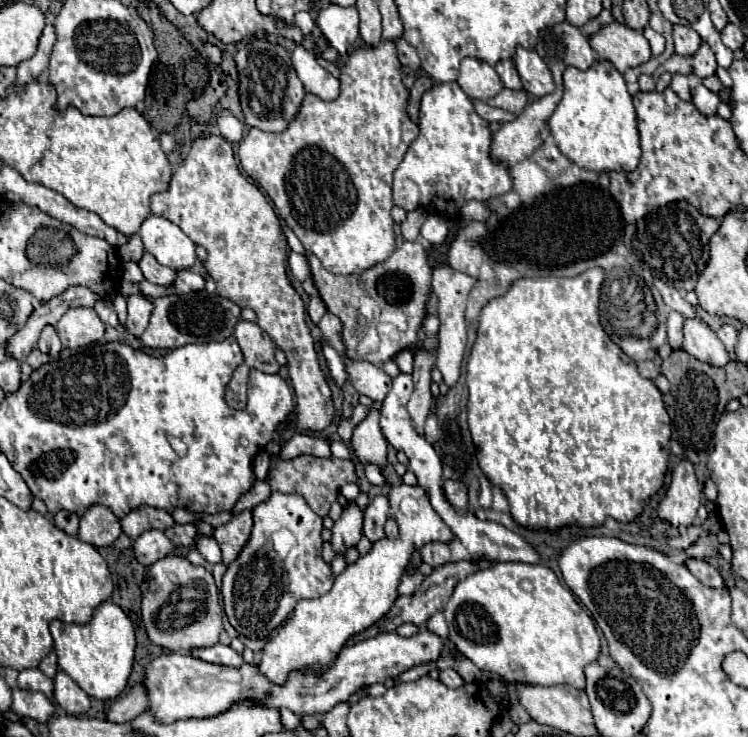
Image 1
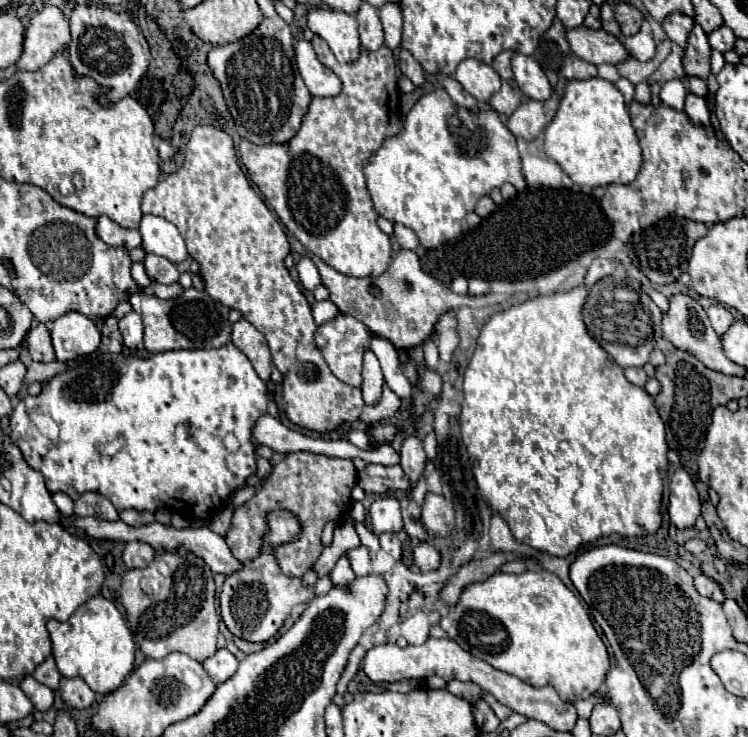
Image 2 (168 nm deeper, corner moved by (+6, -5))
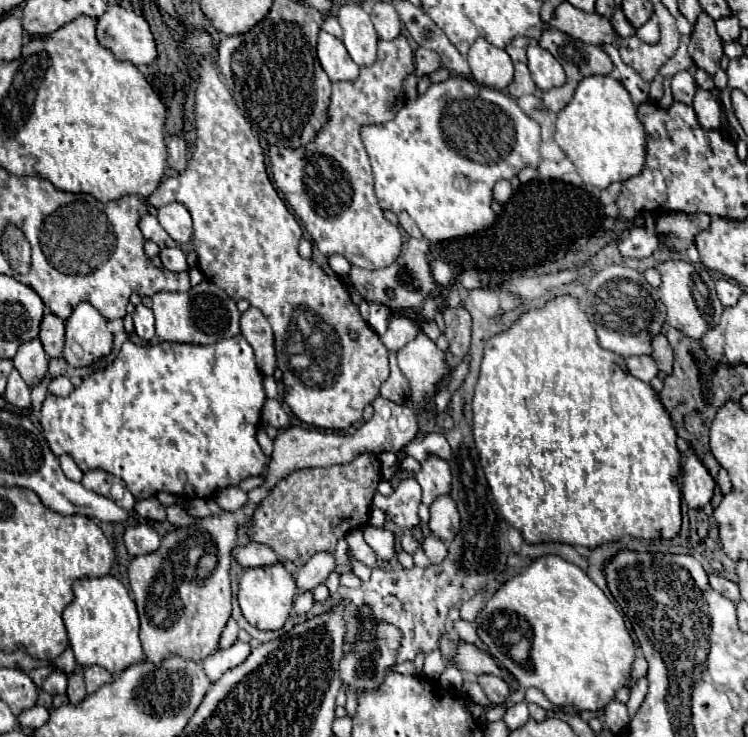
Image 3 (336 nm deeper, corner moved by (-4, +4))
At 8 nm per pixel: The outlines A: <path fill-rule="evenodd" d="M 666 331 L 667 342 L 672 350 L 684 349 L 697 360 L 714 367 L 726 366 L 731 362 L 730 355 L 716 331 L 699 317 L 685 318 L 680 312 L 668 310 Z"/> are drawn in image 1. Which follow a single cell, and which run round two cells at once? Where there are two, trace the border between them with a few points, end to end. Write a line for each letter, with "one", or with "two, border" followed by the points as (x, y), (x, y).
A: two, border (685, 318), (681, 327), (682, 348)

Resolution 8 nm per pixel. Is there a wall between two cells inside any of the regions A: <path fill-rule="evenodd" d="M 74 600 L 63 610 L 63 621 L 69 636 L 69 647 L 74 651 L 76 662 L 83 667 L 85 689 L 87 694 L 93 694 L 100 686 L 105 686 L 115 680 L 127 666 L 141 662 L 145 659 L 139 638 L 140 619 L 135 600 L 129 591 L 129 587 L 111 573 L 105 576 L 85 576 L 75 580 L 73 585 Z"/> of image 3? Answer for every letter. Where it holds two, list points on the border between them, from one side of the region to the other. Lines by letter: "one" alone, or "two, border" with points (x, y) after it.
A: two, border (83, 667), (95, 664), (100, 665), (107, 669), (114, 677)

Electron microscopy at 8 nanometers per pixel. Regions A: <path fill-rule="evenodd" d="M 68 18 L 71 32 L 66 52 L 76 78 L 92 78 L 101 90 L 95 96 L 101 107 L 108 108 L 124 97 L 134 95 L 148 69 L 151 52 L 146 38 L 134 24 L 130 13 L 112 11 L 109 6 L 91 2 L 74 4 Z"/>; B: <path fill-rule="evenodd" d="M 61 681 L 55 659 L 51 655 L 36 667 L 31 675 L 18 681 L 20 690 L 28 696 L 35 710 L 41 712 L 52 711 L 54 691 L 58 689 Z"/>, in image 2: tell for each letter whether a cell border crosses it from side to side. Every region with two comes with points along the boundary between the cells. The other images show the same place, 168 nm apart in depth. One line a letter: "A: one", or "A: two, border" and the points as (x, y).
A: one
B: two, border (31, 675), (42, 683), (53, 691)

